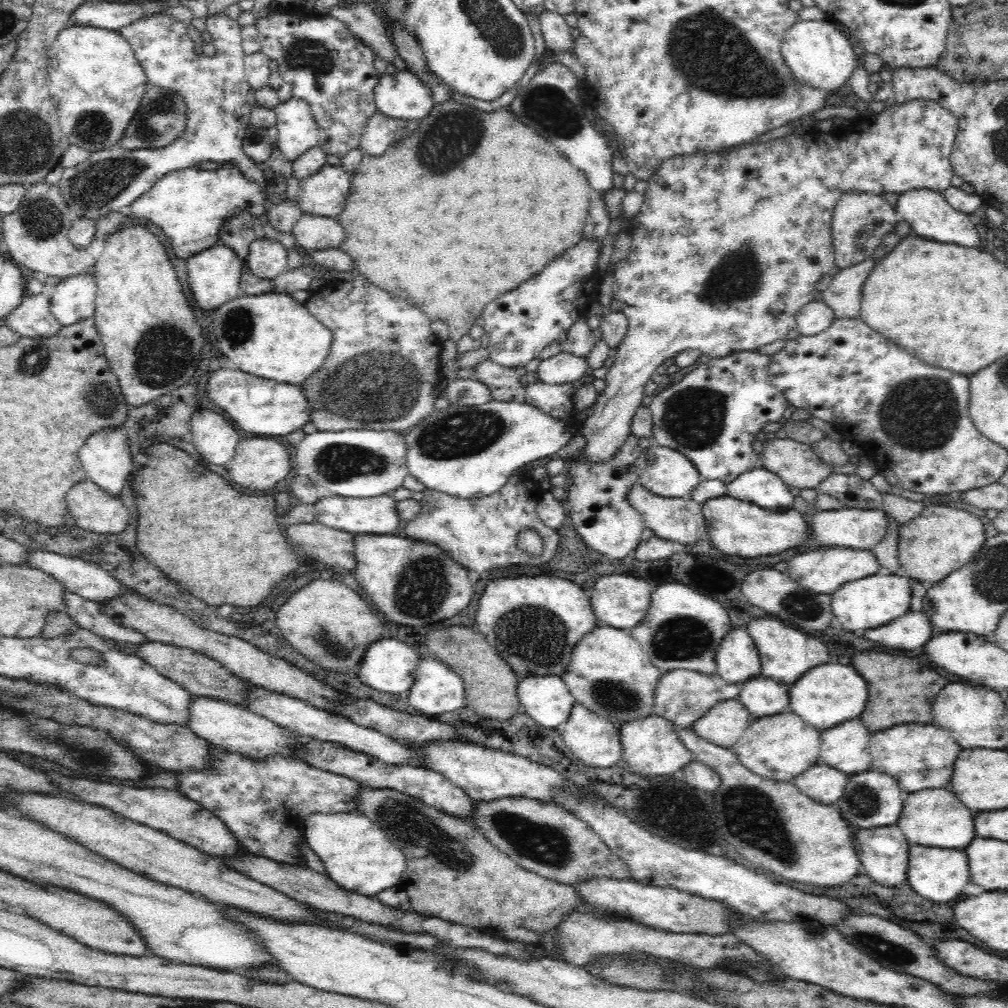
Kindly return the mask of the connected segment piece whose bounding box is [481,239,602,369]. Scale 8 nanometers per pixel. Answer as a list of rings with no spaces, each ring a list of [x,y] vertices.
[[[593,239],[581,240],[576,246],[568,249],[561,257],[550,261],[537,275],[526,280],[518,288],[501,294],[494,299],[482,311],[484,319],[483,329],[489,336],[489,359],[500,366],[508,368],[524,367],[527,362],[538,358],[538,354],[552,342],[557,342],[560,334],[566,334],[567,330],[582,316],[586,314],[587,307],[597,300],[597,285],[602,276],[596,270],[596,260],[600,254],[600,243]]]

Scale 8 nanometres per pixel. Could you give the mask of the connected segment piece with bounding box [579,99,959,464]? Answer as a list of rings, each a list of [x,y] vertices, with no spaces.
[[[918,99],[904,104],[890,105],[886,110],[876,114],[859,117],[834,129],[832,132],[824,132],[814,129],[805,134],[788,134],[777,137],[768,142],[747,144],[739,150],[732,152],[704,153],[698,152],[682,157],[673,157],[662,162],[657,168],[657,173],[652,174],[649,185],[644,192],[644,202],[640,212],[630,220],[627,229],[632,234],[628,256],[621,260],[613,274],[612,286],[613,298],[620,302],[621,312],[628,319],[628,330],[623,341],[615,348],[616,355],[612,365],[605,375],[605,388],[592,406],[587,418],[580,423],[579,433],[584,437],[585,445],[580,450],[580,459],[584,463],[605,463],[609,461],[617,450],[626,442],[631,434],[631,422],[637,413],[644,398],[644,386],[650,380],[653,372],[668,358],[675,358],[685,350],[699,350],[702,354],[708,354],[710,358],[724,358],[731,354],[746,351],[756,351],[760,346],[772,344],[774,340],[784,339],[793,328],[796,329],[796,313],[809,302],[814,300],[816,284],[820,278],[835,266],[835,252],[831,224],[835,206],[846,193],[866,193],[883,195],[887,192],[899,192],[900,194],[920,189],[928,189],[938,192],[950,187],[950,179],[955,175],[951,165],[951,155],[954,149],[956,135],[958,134],[958,117],[950,111],[942,108],[937,102]]]

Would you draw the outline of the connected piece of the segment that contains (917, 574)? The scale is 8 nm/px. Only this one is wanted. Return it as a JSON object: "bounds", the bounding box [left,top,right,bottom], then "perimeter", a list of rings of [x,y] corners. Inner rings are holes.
{"bounds":[898,506,984,584],"perimeter":[[[928,506],[911,522],[899,526],[898,561],[907,576],[922,584],[936,584],[946,578],[953,570],[964,566],[982,549],[984,538],[984,520],[964,509],[949,508],[948,506]]]}

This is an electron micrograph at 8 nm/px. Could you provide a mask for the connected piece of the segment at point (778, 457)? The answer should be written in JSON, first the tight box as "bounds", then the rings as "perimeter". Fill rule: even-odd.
{"bounds":[758,438,832,489],"perimeter":[[[775,438],[762,443],[758,466],[777,474],[788,487],[817,489],[832,469],[807,445],[792,439]]]}

